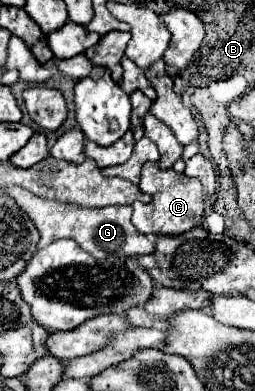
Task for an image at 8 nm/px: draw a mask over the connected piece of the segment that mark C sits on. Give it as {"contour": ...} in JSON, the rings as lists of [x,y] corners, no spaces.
{"contour":[[[144,163],[138,187],[142,193],[152,195],[152,201],[148,205],[132,205],[132,223],[140,233],[176,237],[200,223],[204,211],[204,189],[198,179],[190,179],[184,173],[176,173],[174,169],[160,169],[158,163]]]}

